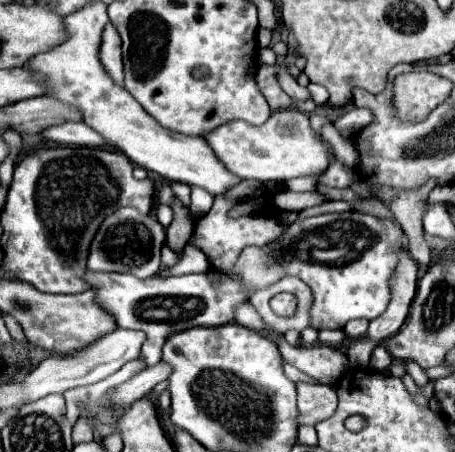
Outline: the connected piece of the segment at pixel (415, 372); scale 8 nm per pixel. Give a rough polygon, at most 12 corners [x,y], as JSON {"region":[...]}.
{"region":[[405,360],[407,374],[421,386],[429,382],[427,374],[415,360]]}

